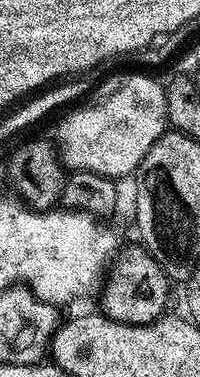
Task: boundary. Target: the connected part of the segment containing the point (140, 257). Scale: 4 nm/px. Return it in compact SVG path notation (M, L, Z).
M135 244L129 249L122 250L120 254L115 254L102 281L104 294L100 297L99 308L103 316L109 317L112 321L121 321L124 325L149 325L165 316L167 309L164 308L168 305L170 279L162 271L160 264L148 254L143 244Z

